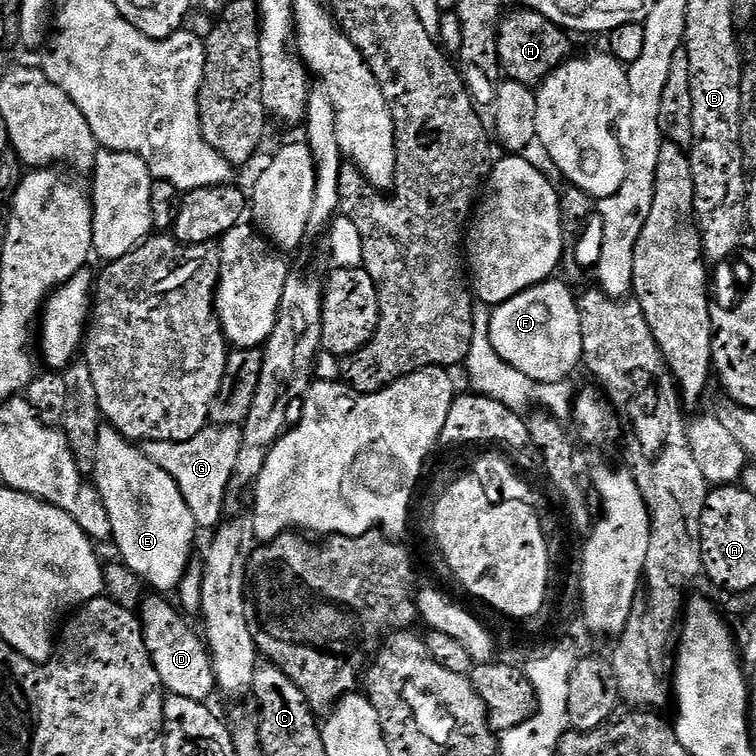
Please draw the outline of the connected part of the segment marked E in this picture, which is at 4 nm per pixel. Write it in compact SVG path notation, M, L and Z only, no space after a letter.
M111 426L101 427L97 434L96 465L90 475L94 487L105 504L106 512L112 527L111 539L116 542L120 551L123 567L133 572L145 585L153 584L155 591L168 594L168 591L179 589L180 580L190 567L188 559L192 556L192 543L196 540L198 529L194 522L194 514L190 514L190 506L182 498L174 478L166 474L133 441Z

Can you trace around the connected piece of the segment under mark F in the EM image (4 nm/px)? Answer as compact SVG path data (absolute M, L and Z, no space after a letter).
M549 278L542 284L536 284L524 292L519 292L505 304L495 305L491 309L489 338L498 358L505 364L514 366L514 370L526 374L526 378L537 380L539 384L553 384L568 380L571 377L571 372L576 367L579 369L584 359L580 306L577 297L575 295L572 297L572 292L573 289L562 280Z

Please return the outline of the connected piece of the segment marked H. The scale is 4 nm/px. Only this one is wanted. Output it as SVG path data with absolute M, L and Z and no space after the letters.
M517 7L515 11L512 13L509 11L501 19L496 30L500 71L507 79L519 84L539 86L551 72L568 63L573 55L573 37L565 29L550 22L542 13L532 8Z

